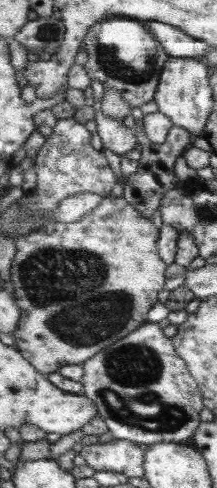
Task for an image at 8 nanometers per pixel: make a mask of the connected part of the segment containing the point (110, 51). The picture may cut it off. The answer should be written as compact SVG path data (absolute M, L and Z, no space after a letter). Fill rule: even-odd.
M97 23L91 28L89 35L85 38L84 49L88 54L88 61L84 68L90 79L96 79L104 87L117 88L132 107L140 107L142 104L148 104L155 100L158 85L160 84L161 74L164 63L170 58L164 50L161 42L154 37L148 42L122 42L118 46L104 46L100 44L100 34L102 34L102 23ZM140 46L140 48L136 48Z

